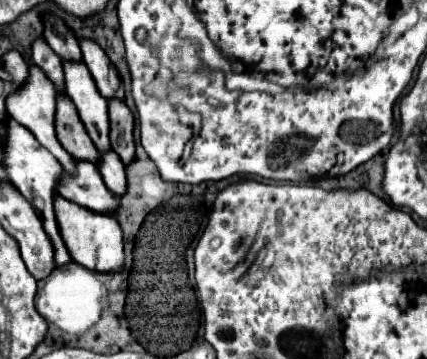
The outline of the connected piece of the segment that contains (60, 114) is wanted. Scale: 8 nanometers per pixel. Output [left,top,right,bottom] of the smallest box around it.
[57,97,97,161]

